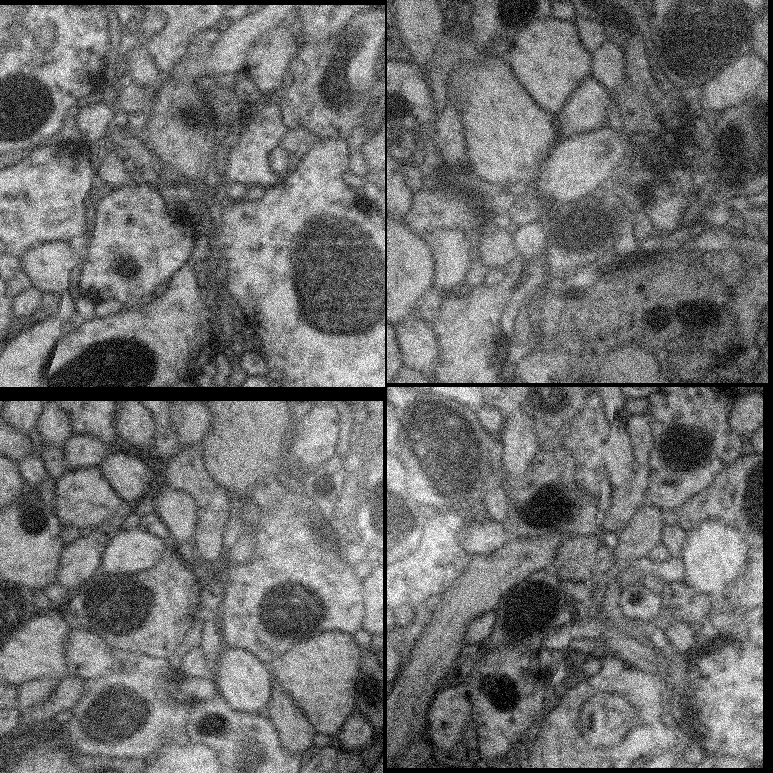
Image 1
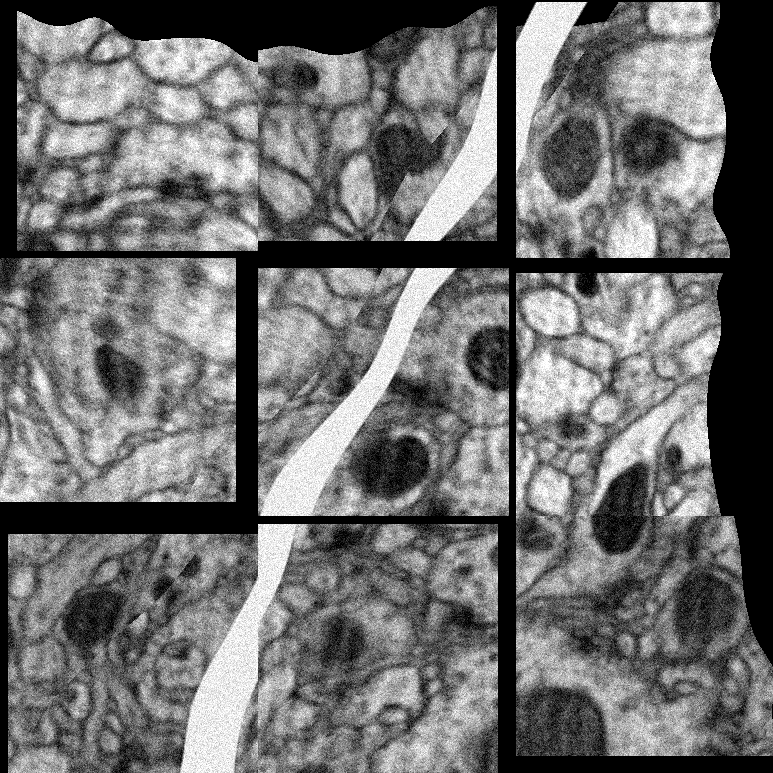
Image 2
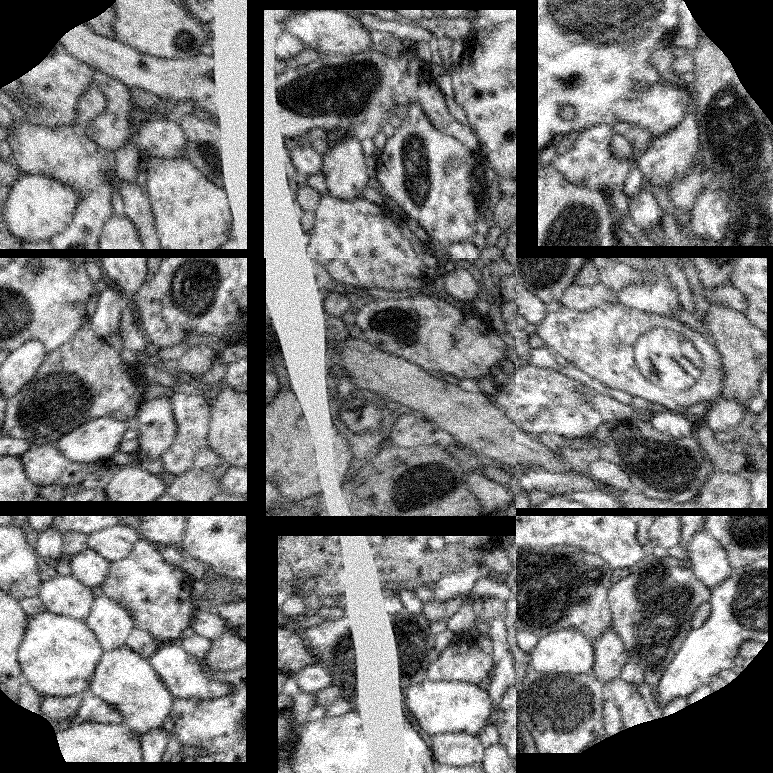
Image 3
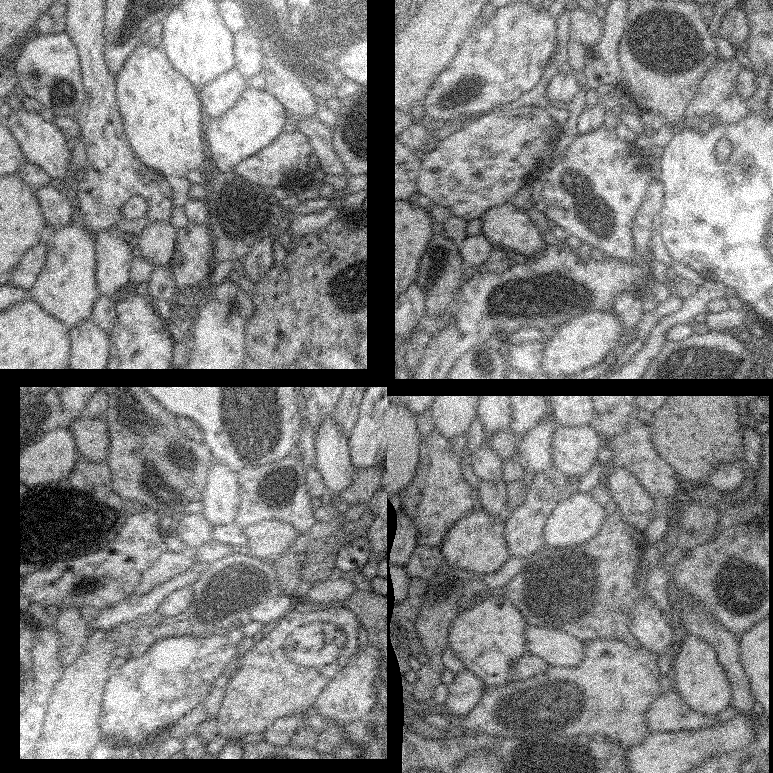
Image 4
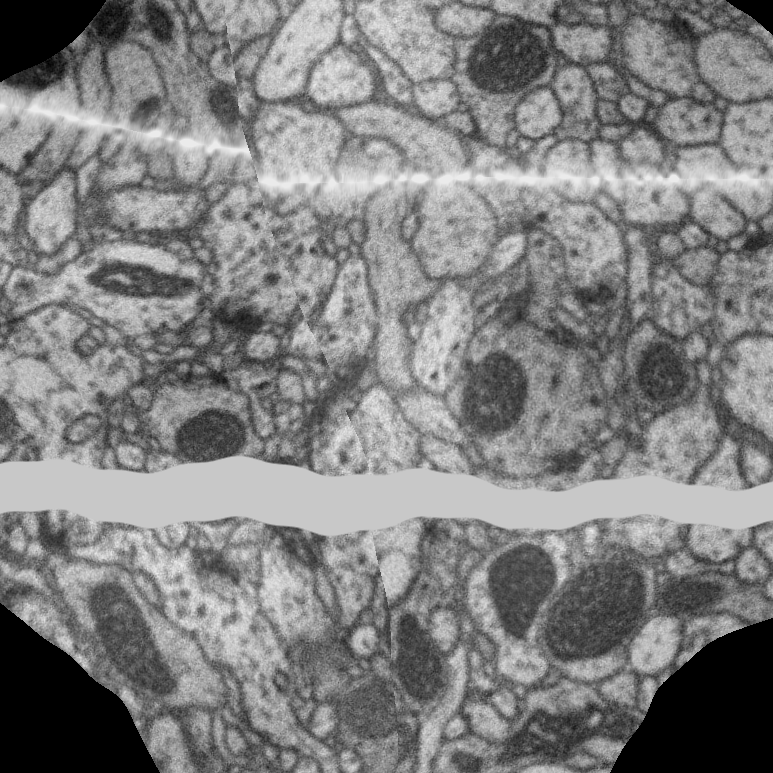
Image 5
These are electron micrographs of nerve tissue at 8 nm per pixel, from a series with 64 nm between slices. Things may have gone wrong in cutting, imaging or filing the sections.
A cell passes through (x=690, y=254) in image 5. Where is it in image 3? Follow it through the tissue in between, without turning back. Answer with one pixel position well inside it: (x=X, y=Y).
(x=226, y=653)

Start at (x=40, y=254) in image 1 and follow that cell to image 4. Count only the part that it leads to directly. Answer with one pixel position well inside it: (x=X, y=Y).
(x=506, y=226)

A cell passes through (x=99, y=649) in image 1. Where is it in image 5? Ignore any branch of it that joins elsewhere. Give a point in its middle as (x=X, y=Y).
(x=456, y=18)

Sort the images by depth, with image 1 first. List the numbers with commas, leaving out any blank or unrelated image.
1, 2, 3, 4, 5

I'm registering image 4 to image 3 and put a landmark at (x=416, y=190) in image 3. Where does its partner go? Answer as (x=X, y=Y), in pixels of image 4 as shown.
(x=572, y=182)

